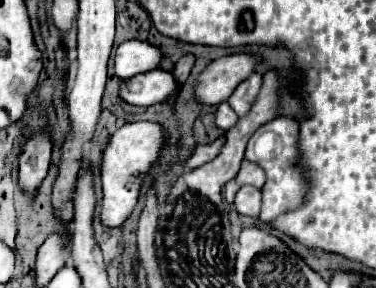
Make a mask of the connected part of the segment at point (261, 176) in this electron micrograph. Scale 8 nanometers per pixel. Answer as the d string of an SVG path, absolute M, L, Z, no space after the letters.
M245 159L243 165L241 165L241 169L239 169L239 173L237 173L237 177L231 179L231 181L225 185L225 199L227 199L229 203L233 203L233 197L235 197L237 189L241 189L243 185L263 187L263 183L265 183L265 173L263 173L263 169L261 169L259 165L255 165L255 163L251 163L251 161Z

